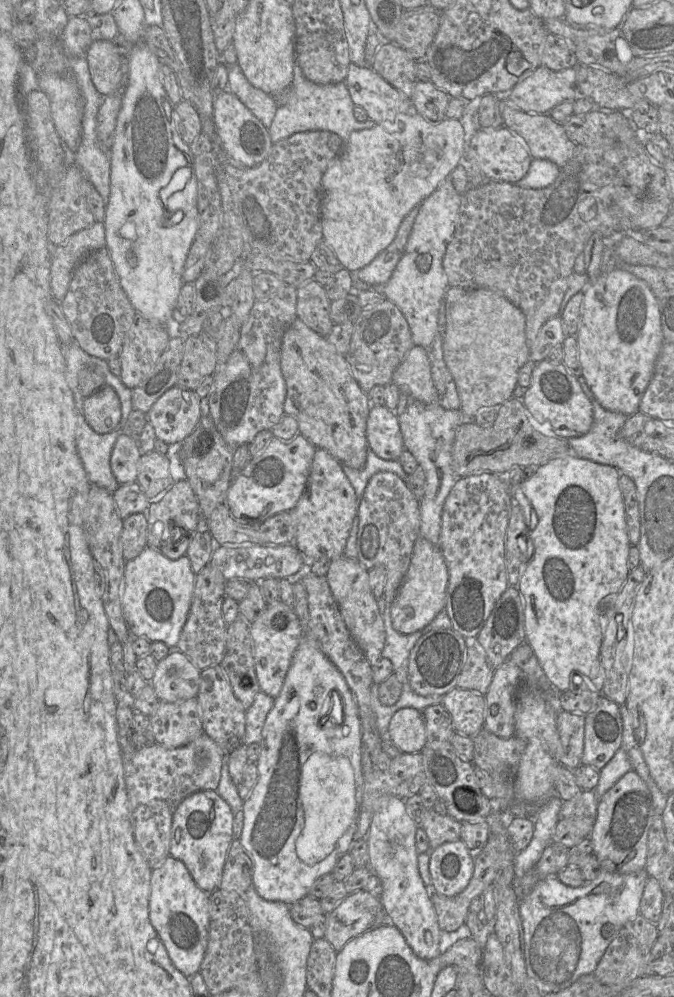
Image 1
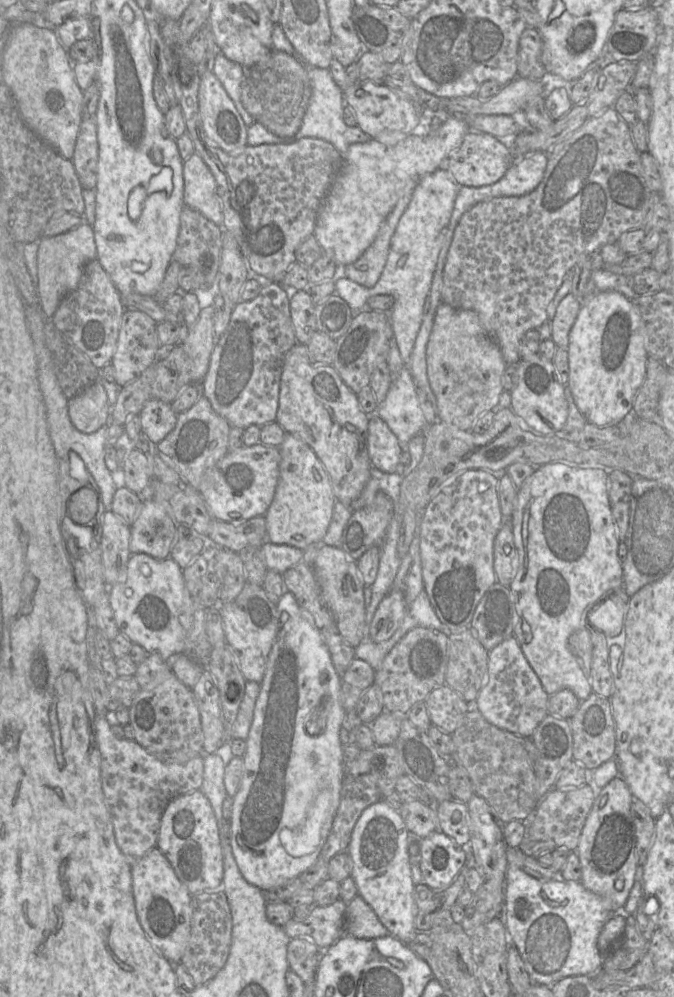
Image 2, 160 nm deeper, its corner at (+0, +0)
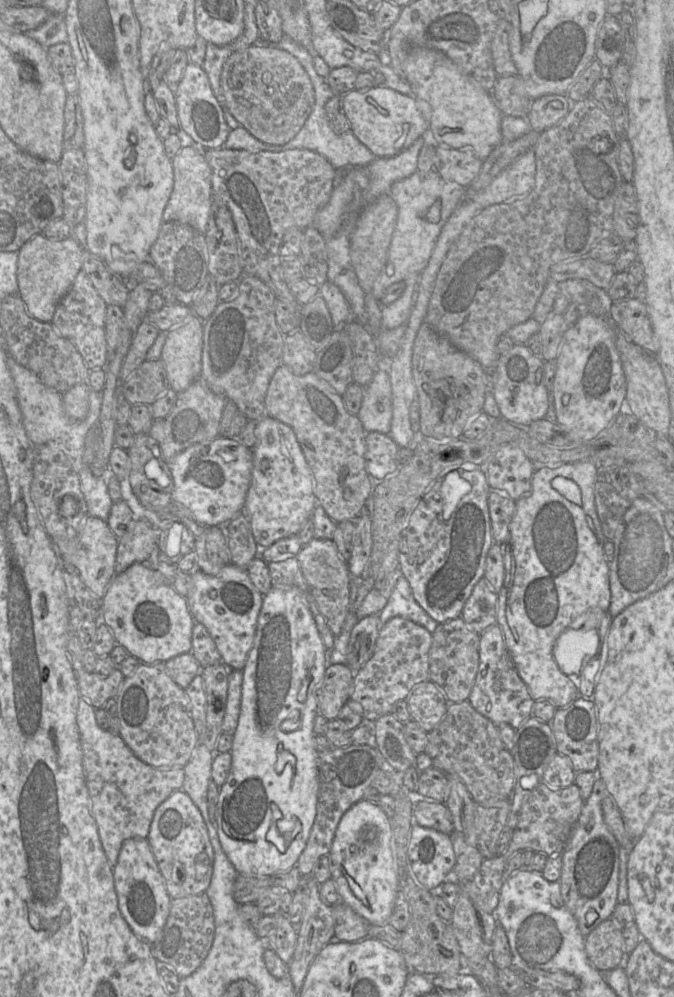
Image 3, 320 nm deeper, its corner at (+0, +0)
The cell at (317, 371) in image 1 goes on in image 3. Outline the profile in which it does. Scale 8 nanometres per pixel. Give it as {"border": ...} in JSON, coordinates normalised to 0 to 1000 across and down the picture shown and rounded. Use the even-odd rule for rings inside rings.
{"border":[[[418,365],[408,372],[393,398],[395,415],[429,426],[436,432],[466,477],[466,494],[472,506],[499,525],[527,521],[543,512],[552,493],[542,467],[543,433],[530,416],[519,415],[503,396],[466,373],[442,377]]]}

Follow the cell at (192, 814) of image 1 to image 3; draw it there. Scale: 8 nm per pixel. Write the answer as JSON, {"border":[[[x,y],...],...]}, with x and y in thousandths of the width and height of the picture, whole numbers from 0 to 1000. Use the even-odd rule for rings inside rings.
{"border":[[[270,791],[233,809],[218,843],[255,902],[306,895],[316,877],[318,854],[295,811]]]}

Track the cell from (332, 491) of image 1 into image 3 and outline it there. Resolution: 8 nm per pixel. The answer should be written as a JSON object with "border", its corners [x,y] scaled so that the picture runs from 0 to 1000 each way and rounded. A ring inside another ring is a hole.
{"border":[[[393,416],[386,421],[372,420],[372,422],[381,422],[380,428],[378,428],[380,445],[377,446],[377,448],[374,448],[375,470],[374,470],[372,484],[371,484],[371,487],[365,496],[364,506],[362,506],[362,515],[365,516],[365,518],[368,519],[371,523],[371,526],[374,529],[374,535],[375,535],[380,546],[387,551],[393,551],[415,541],[441,537],[444,533],[448,531],[448,529],[453,527],[453,525],[461,519],[464,521],[466,511],[473,506],[466,494],[466,477],[464,477],[463,471],[454,462],[453,456],[448,452],[448,449],[433,429],[429,426],[401,418],[399,416]]]}

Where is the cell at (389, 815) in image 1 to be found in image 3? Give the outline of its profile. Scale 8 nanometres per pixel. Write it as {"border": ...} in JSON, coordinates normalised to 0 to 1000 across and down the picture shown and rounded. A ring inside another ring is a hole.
{"border":[[[536,802],[507,818],[488,856],[491,882],[506,904],[550,928],[577,926],[591,896],[591,872],[580,843],[582,834],[573,816],[553,804]]]}

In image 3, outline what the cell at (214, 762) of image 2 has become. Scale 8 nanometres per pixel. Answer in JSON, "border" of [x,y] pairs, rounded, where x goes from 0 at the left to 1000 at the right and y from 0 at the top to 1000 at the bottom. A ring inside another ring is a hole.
{"border":[[[294,745],[282,762],[273,768],[273,784],[270,792],[279,796],[295,811],[310,836],[310,827],[320,829],[312,822],[309,814],[309,787],[315,782],[315,762],[318,755],[301,746]]]}

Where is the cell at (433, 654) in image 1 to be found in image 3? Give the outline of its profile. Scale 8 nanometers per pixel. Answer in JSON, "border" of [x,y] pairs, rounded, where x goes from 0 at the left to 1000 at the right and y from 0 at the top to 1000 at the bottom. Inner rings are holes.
{"border":[[[583,619],[565,628],[550,660],[531,673],[525,673],[524,693],[519,702],[537,708],[540,721],[556,723],[562,719],[577,716],[583,707],[589,703],[601,702],[616,687],[636,683],[639,645],[641,635],[610,622]]]}

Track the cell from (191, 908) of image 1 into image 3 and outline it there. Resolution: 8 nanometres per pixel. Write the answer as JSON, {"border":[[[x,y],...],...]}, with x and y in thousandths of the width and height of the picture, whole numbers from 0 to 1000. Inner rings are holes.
{"border":[[[193,841],[182,845],[166,879],[175,912],[187,927],[202,940],[218,947],[228,946],[240,936],[255,901],[218,841]]]}

